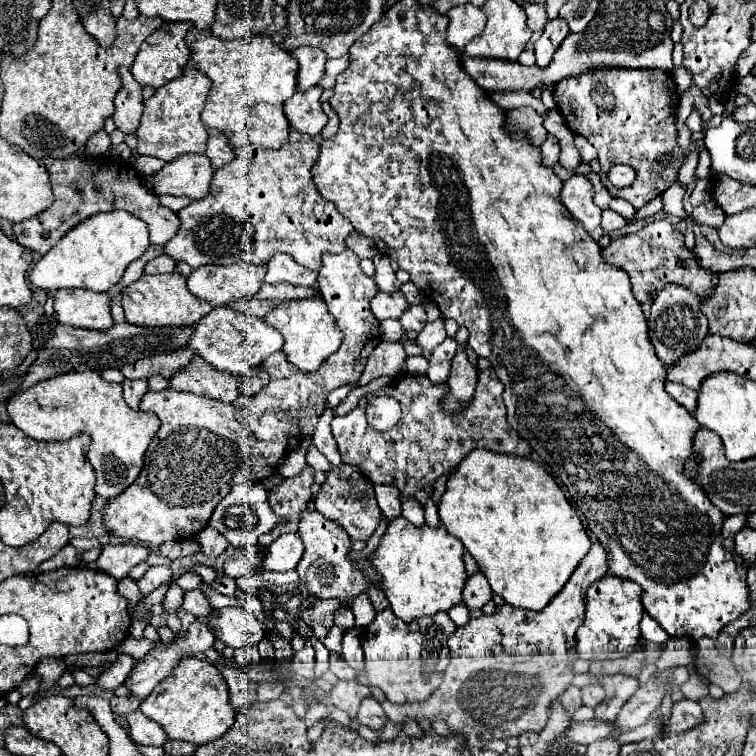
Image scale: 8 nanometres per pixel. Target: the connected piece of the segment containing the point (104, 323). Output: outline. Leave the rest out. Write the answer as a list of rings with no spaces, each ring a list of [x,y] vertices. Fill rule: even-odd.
[[[61,289],[53,297],[59,323],[95,331],[107,331],[113,327],[109,309],[111,299],[107,293],[93,293],[89,289]]]

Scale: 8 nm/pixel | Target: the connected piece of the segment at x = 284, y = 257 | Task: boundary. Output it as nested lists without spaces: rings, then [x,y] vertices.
[[[275,253],[269,263],[265,265],[267,275],[265,283],[277,285],[277,283],[289,283],[289,285],[303,285],[303,287],[313,287],[317,281],[317,273],[301,267],[295,263],[293,257],[287,253]]]

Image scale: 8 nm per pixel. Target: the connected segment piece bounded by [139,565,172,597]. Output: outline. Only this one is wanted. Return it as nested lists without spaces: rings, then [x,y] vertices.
[[[153,565],[149,567],[149,571],[139,579],[139,589],[141,589],[141,597],[149,595],[153,589],[157,589],[161,583],[172,580],[172,572],[163,567],[163,565]]]

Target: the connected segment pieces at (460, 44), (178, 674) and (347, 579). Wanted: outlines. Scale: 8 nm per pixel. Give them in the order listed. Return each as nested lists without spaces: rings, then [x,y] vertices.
[[[471,3],[449,9],[447,17],[449,17],[447,39],[459,51],[463,51],[465,43],[469,43],[473,37],[481,35],[485,27],[485,13],[481,11],[481,7],[475,7]]]
[[[187,657],[183,659],[173,673],[163,679],[153,693],[139,707],[149,719],[159,723],[169,739],[189,741],[193,745],[203,745],[215,741],[227,733],[233,725],[233,707],[229,703],[227,683],[217,671],[217,667],[205,659]]]
[[[303,511],[299,519],[299,537],[305,543],[305,553],[301,563],[297,565],[297,573],[301,581],[307,585],[309,593],[319,595],[321,599],[337,597],[345,605],[351,605],[351,599],[367,589],[375,611],[383,611],[385,607],[389,607],[385,595],[381,595],[381,589],[369,587],[367,577],[355,569],[355,563],[351,559],[347,559],[347,553],[351,549],[351,539],[341,525],[325,519],[319,511]]]

